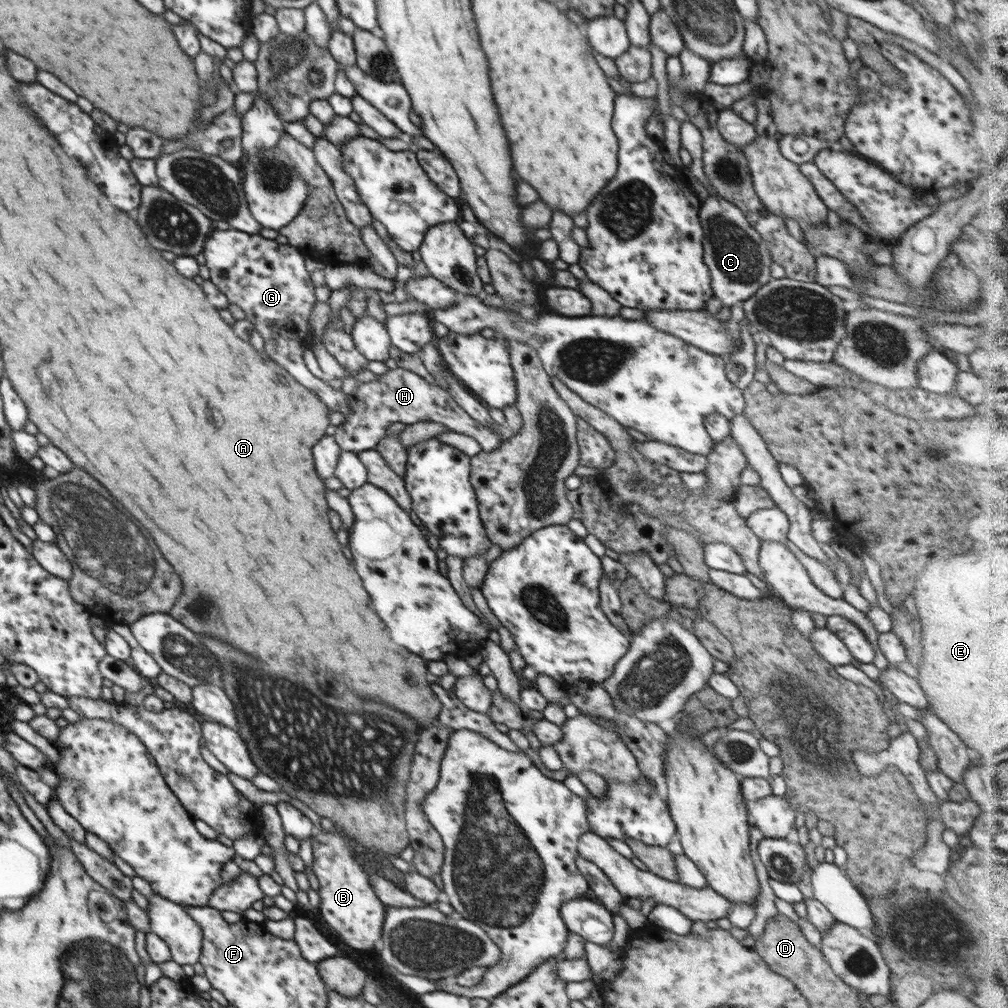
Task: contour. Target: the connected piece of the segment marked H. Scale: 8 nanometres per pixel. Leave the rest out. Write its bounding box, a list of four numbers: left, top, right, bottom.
[333,367,501,452]

